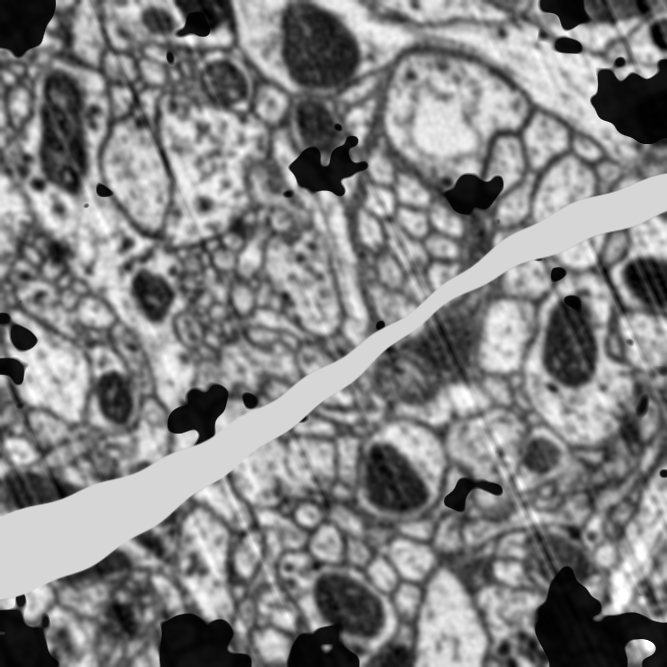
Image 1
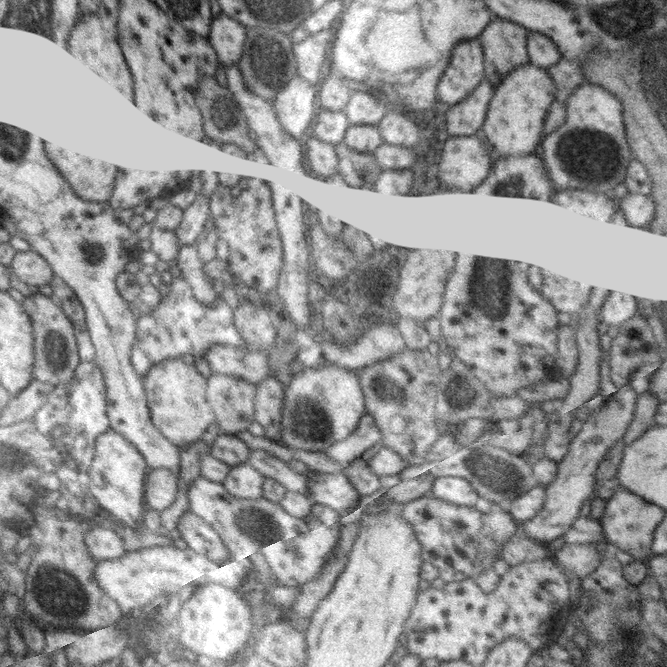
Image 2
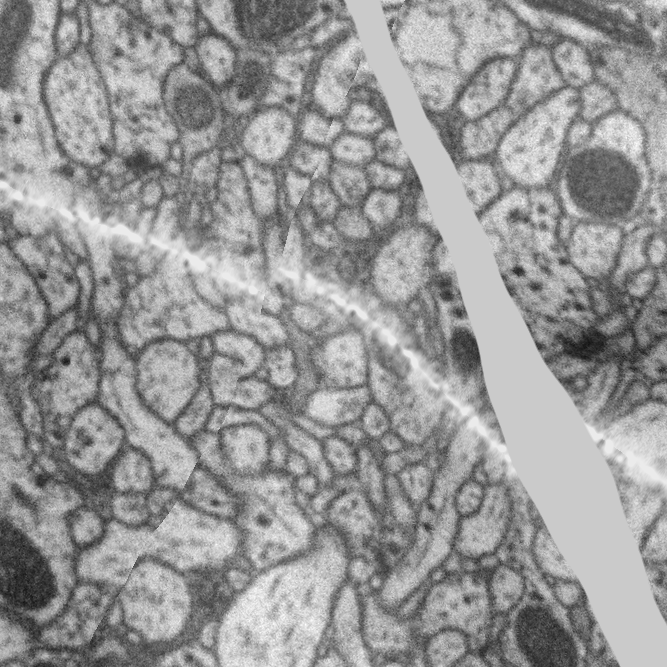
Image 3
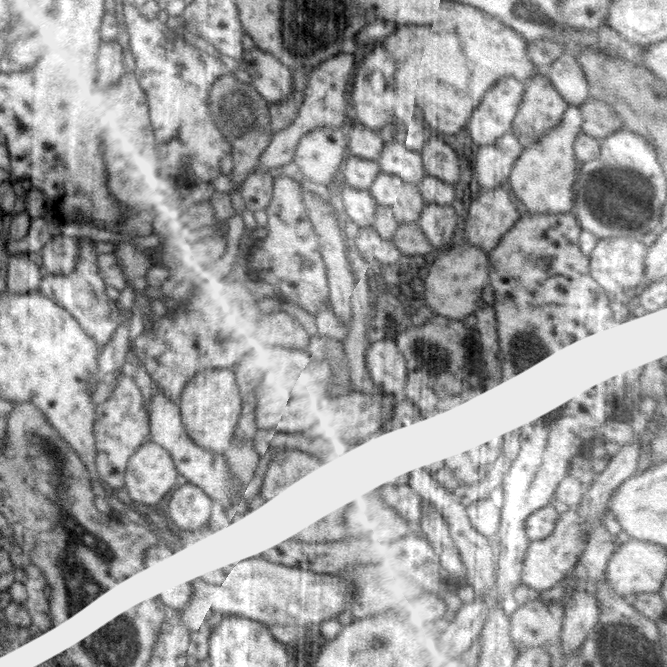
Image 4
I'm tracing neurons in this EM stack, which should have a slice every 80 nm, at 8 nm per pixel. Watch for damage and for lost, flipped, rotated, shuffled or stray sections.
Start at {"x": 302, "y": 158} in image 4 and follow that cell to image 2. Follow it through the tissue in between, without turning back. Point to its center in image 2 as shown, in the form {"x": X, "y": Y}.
{"x": 295, "y": 106}

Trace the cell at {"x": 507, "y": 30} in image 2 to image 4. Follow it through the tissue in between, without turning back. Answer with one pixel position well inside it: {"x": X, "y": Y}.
{"x": 543, "y": 108}

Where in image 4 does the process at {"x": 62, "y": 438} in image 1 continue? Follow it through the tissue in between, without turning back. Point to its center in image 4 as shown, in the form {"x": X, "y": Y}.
{"x": 95, "y": 566}

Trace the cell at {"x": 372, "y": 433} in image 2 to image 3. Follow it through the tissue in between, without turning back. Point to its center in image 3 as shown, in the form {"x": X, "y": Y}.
{"x": 328, "y": 406}

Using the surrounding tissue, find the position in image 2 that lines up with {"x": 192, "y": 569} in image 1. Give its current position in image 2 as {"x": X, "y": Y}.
{"x": 107, "y": 483}

